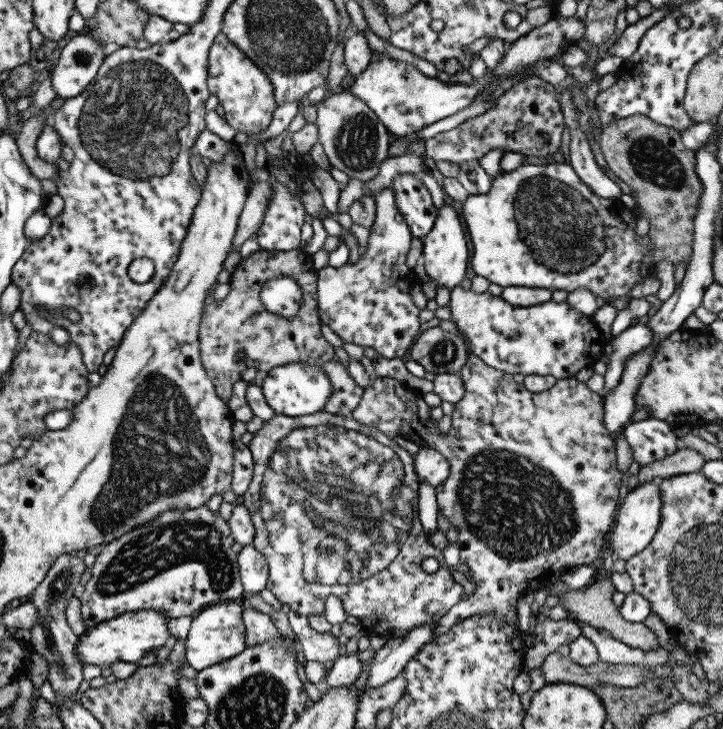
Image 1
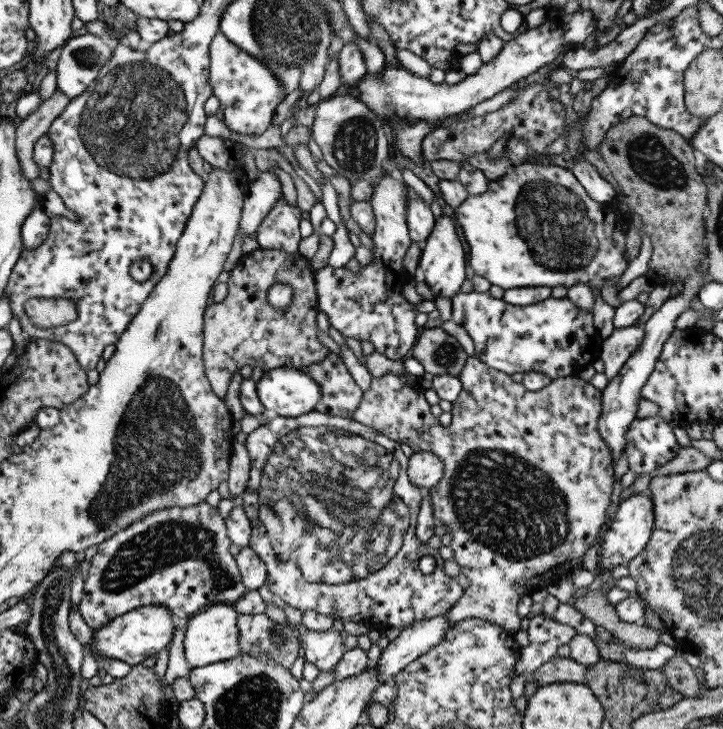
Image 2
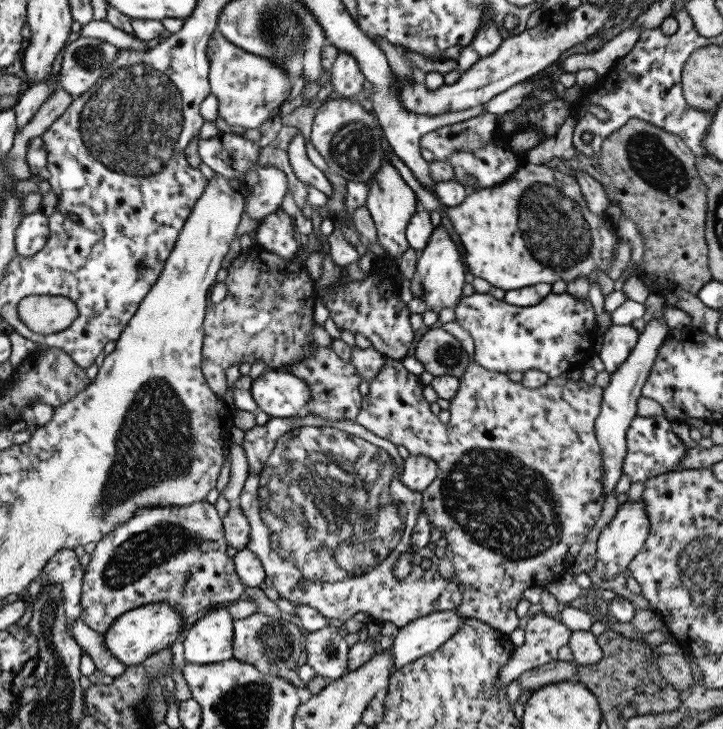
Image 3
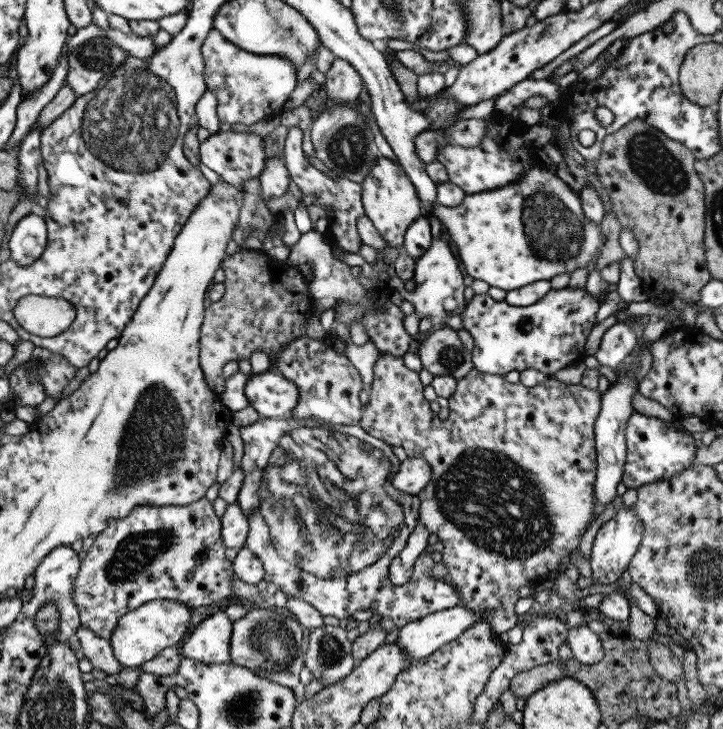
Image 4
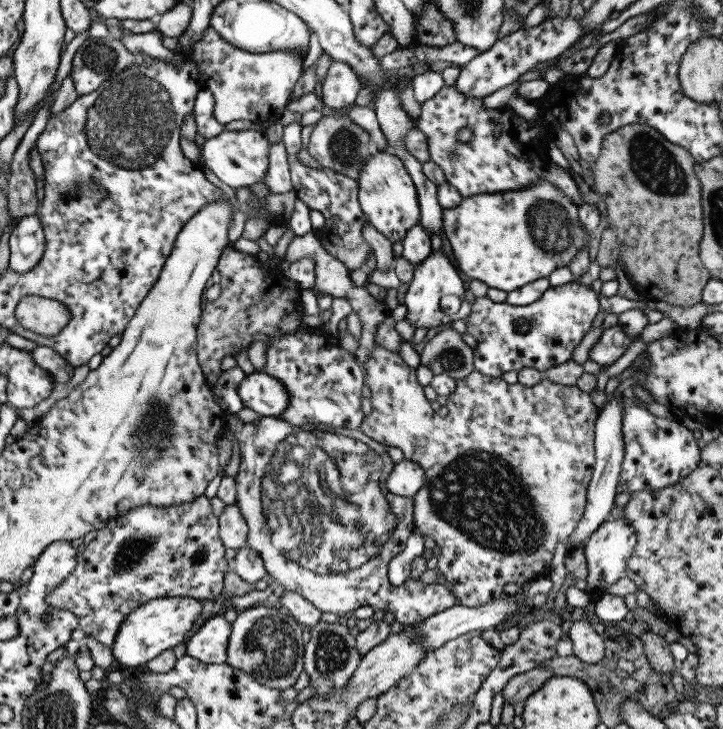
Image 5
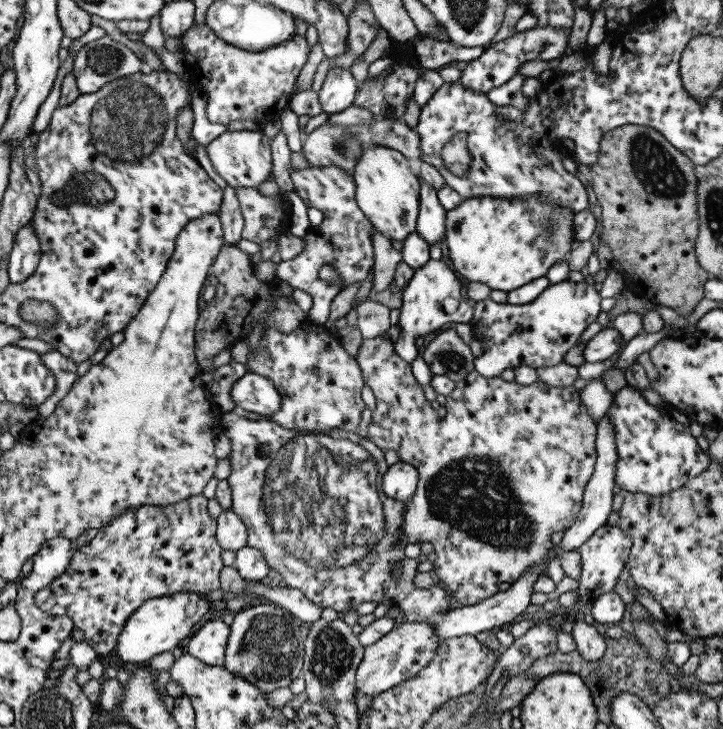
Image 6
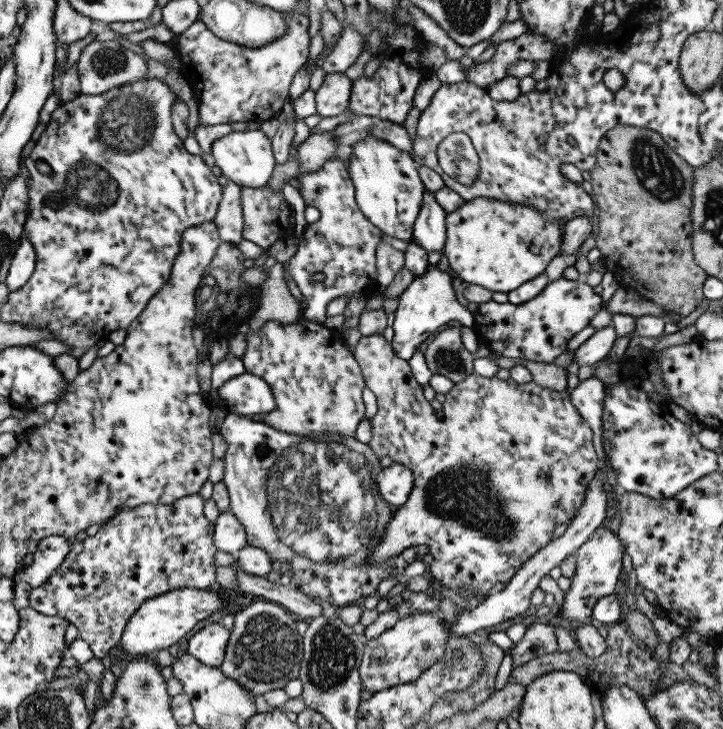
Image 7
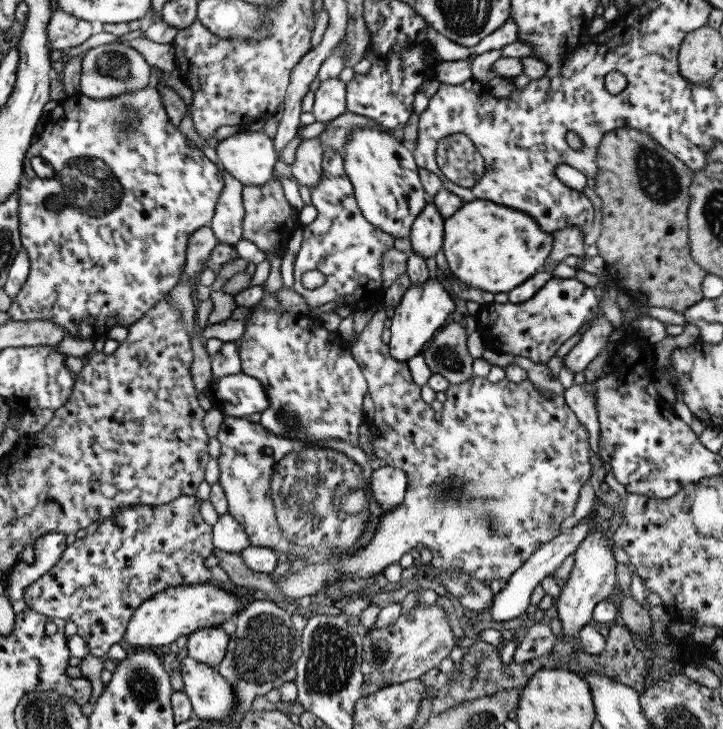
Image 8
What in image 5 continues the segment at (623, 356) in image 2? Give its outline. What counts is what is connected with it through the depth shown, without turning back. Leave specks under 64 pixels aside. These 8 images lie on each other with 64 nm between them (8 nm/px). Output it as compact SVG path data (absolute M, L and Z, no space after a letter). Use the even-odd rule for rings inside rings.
M620 325L604 329L598 341L589 352L589 358L600 365L614 364L634 340Z

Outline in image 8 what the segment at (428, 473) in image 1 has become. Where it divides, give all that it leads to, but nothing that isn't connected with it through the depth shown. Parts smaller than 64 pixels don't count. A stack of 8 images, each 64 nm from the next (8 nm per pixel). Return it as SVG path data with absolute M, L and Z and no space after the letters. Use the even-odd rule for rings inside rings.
M386 465L376 467L367 481L368 490L386 512L404 502L408 488L408 475L404 469Z

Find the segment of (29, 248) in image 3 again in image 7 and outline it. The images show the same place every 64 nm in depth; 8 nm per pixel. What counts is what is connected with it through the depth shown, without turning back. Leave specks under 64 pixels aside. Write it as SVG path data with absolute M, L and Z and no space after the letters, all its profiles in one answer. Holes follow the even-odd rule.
M22 235L20 243L16 247L16 253L12 257L10 268L6 277L6 284L9 292L14 291L32 276L36 266L36 253L34 253L34 245L30 244L28 237Z

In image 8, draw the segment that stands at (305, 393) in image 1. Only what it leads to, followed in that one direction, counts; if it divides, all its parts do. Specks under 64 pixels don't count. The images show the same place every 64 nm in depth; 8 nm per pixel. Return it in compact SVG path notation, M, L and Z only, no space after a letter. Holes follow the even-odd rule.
M246 373L232 374L211 381L203 391L210 398L212 408L221 410L224 416L248 417L254 412L264 412L270 401L264 385Z

